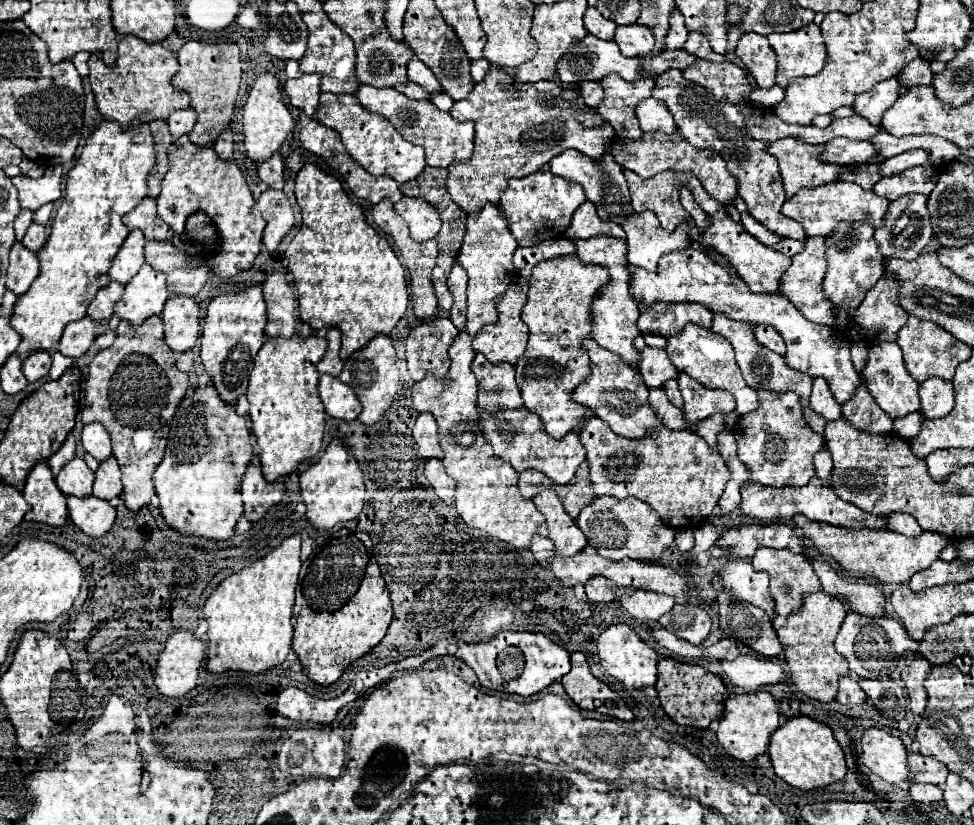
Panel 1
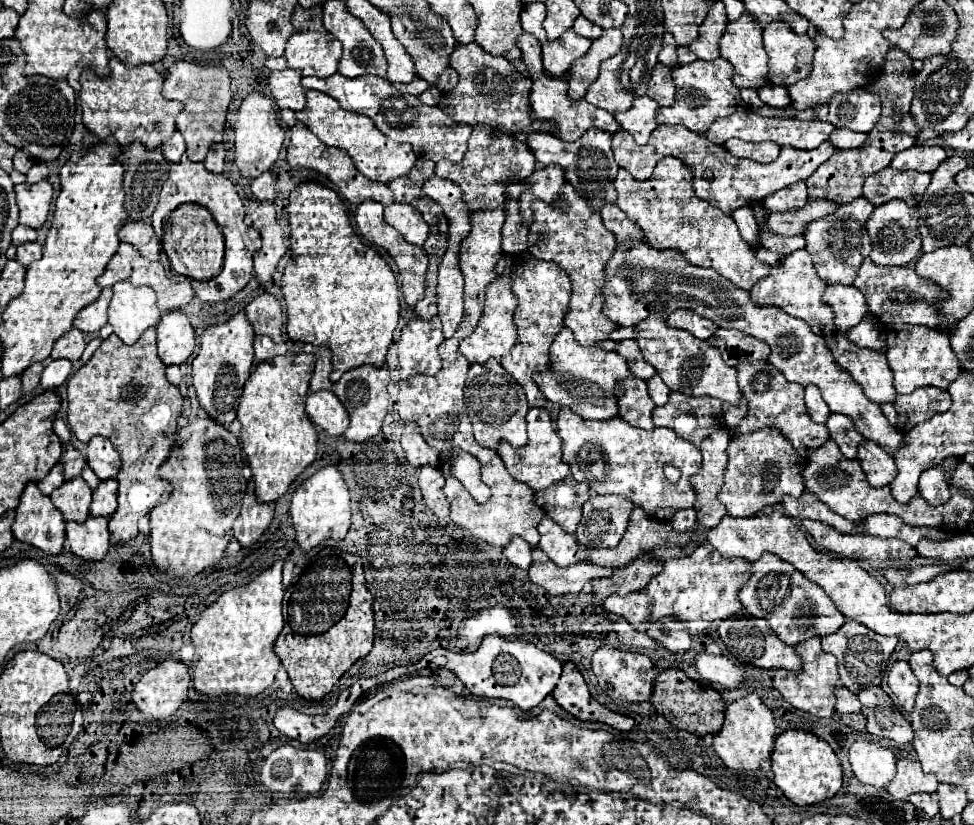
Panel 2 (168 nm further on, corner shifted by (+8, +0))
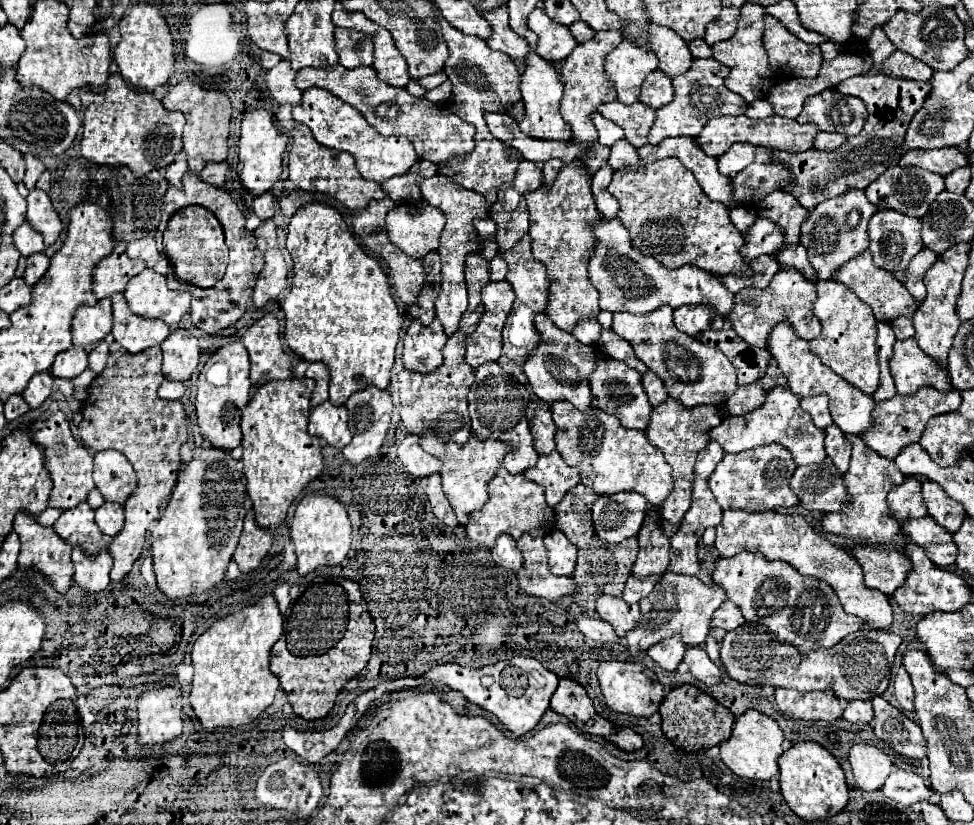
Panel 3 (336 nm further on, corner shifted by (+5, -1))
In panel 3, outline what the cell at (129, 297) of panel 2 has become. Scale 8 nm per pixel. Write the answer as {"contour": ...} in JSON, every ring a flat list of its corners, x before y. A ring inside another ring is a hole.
{"contour":[[114,294,110,300,112,300,112,310,114,310,112,336,130,354,138,354,152,346,158,346,170,334,170,326,164,324,162,320,134,316,130,308,126,306,124,294]]}

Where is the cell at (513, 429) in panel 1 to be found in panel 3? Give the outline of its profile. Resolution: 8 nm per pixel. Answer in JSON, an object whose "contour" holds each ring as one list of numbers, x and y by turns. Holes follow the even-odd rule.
{"contour":[[558,452,540,456,536,468,526,470,524,476,546,488,546,504,550,508,554,508,564,498,564,494,580,482,580,470,564,464]]}

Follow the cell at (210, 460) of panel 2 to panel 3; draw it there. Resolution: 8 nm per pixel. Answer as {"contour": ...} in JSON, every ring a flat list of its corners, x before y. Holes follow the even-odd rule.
{"contour":[[210,446,202,448,202,454,192,458,178,476,174,494,158,526,152,530,150,544,156,584,168,600,204,594,224,580,246,516,244,482,242,464,230,452]]}

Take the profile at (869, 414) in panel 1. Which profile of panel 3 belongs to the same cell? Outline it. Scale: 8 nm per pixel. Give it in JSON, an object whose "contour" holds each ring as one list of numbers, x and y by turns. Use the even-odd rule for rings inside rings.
{"contour":[[832,424,826,428,826,454,834,462,834,466,846,474,848,472,848,462,850,462,850,442,846,440,844,432]]}

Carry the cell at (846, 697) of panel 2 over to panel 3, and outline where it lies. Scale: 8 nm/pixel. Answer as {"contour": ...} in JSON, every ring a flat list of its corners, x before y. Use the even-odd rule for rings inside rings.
{"contour":[[852,700,852,702,848,702,842,716,852,724,868,724,872,720,872,716,874,716,874,710,872,710,872,704,868,700,866,702]]}

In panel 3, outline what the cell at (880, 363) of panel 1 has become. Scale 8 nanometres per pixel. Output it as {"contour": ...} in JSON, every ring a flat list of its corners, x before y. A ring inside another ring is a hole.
{"contour":[[818,280,816,284,816,302,814,302,814,316,822,324,822,332,818,338,810,340,810,350,832,368,840,378,848,384,856,386,864,394,874,394,880,384,880,366,878,366,878,352,876,352,876,316,868,304,864,304,850,288,836,284,832,280]]}

